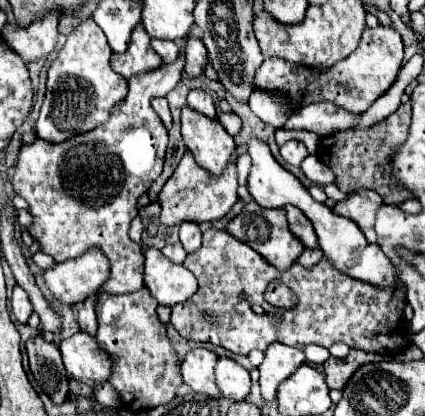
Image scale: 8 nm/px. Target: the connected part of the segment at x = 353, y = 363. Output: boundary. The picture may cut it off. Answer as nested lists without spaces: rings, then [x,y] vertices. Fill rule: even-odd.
[[[351,350],[347,354],[347,358],[329,358],[325,364],[323,364],[323,370],[325,370],[325,382],[329,388],[343,388],[347,384],[347,380],[351,378],[351,374],[365,362],[371,362],[371,360],[385,360],[383,356],[379,354],[371,354],[371,352],[363,352],[363,350]]]

